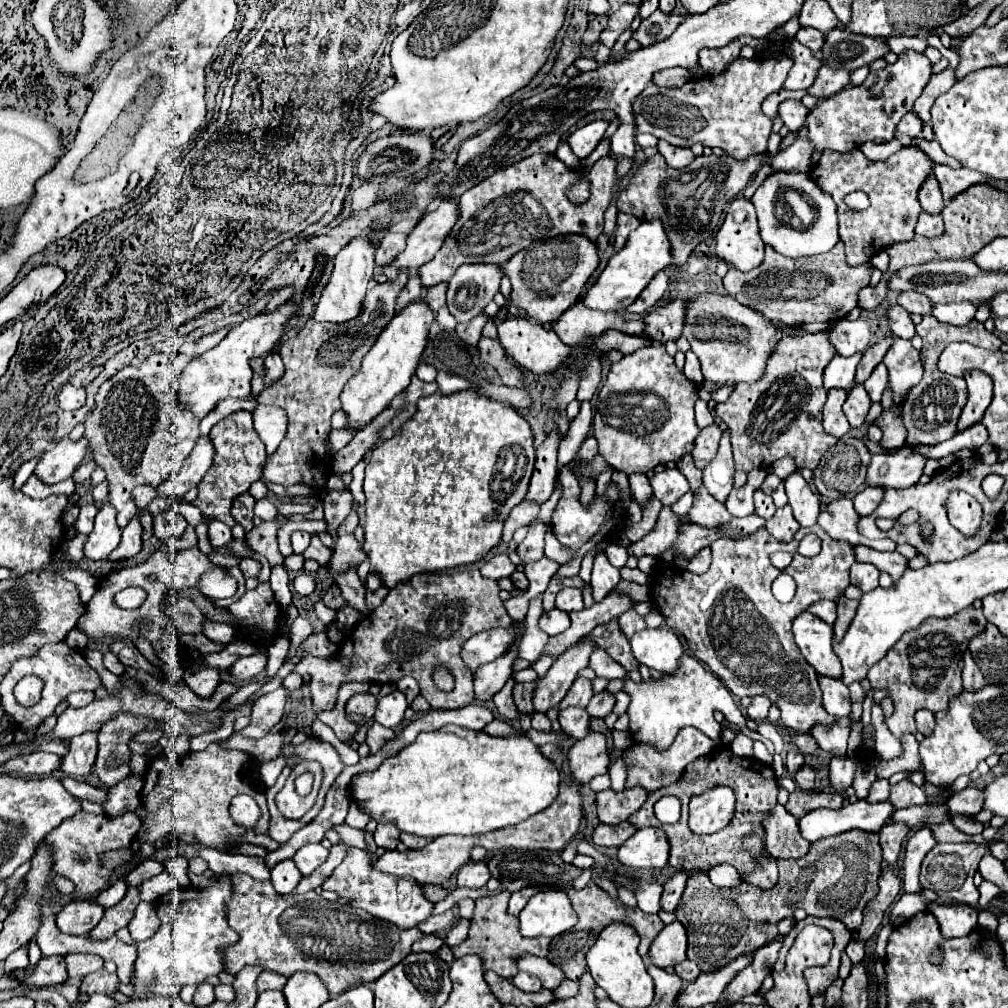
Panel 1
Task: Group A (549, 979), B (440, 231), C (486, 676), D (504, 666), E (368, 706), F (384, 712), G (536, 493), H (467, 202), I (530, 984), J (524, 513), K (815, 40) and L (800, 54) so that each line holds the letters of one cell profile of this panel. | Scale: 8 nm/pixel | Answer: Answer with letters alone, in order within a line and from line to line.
A
B
C D
E
F
G
H
I
J
K
L

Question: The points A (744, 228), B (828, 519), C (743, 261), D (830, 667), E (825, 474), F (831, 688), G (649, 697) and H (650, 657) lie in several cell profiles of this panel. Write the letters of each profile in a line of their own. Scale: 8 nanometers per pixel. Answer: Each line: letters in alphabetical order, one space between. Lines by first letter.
A C
B
D
E
F
G
H

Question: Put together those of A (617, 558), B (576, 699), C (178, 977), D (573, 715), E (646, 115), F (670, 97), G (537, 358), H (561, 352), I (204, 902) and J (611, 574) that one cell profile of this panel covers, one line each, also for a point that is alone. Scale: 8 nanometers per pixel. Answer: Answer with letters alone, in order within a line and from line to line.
A
B
C I
D
E F
G H
J

